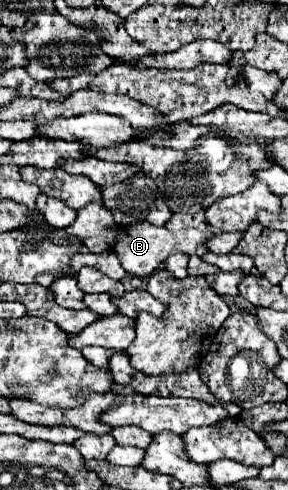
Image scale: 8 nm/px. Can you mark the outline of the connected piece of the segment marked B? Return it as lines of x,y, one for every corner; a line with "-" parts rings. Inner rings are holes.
139,222
139,224
133,224
133,226
127,226
127,228
121,228
117,232
117,242
115,242
115,256
119,258
121,266
133,274
133,276
139,276
139,278
147,278
151,276
165,260
167,256
175,254
175,252
183,252
183,254
197,254
197,256
203,256
207,252
207,246
205,242
213,236
213,230
193,230
193,228
185,228
185,230
177,230
177,232
171,232
167,230
165,226
153,226
149,222

